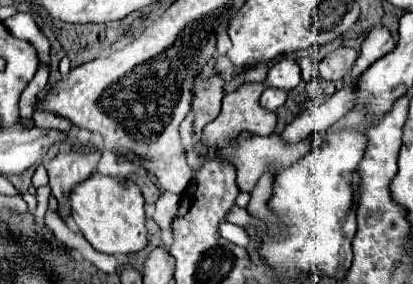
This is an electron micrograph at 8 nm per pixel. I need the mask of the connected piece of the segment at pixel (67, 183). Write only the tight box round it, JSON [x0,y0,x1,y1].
[46,150,100,222]

